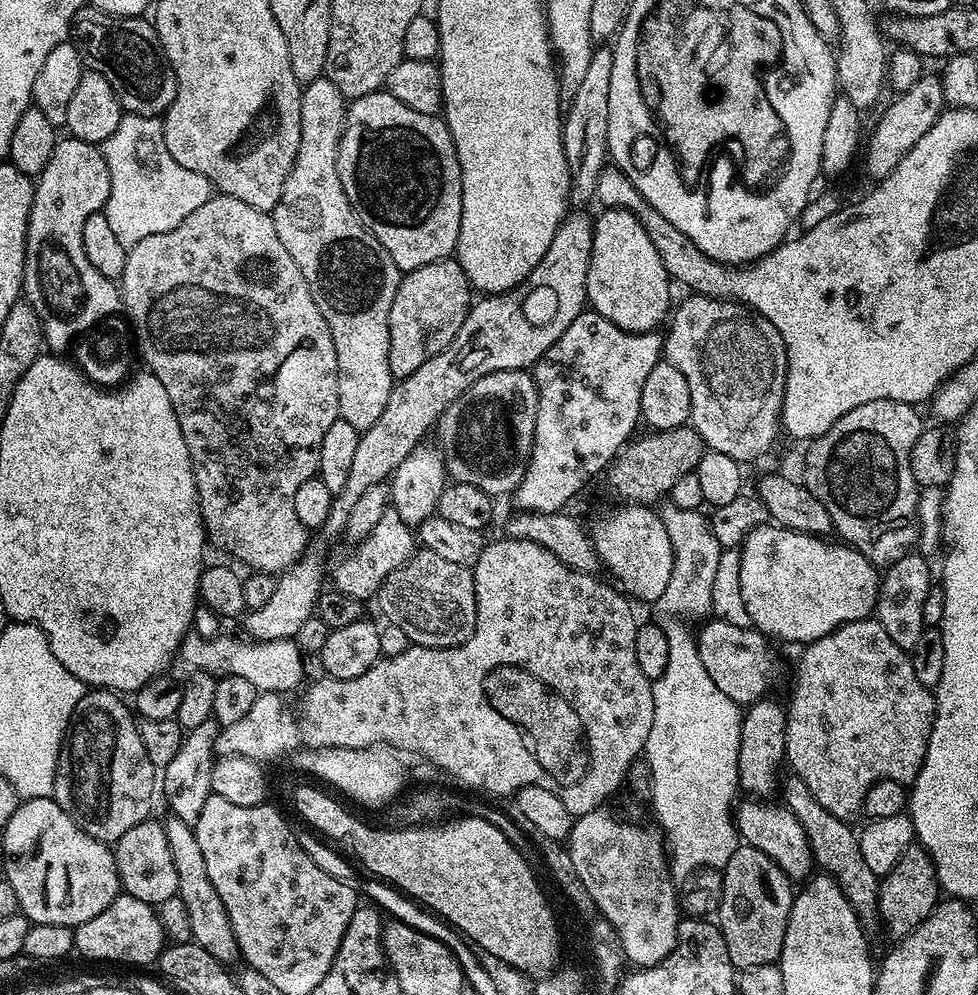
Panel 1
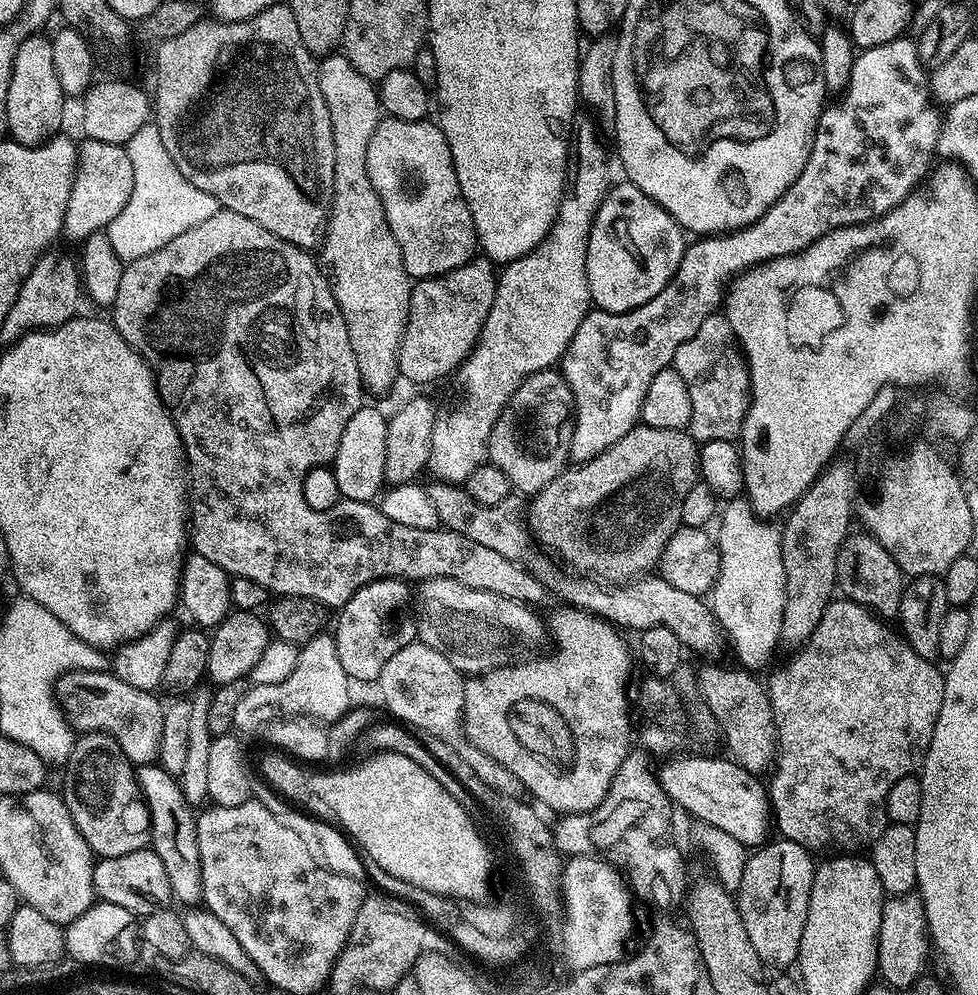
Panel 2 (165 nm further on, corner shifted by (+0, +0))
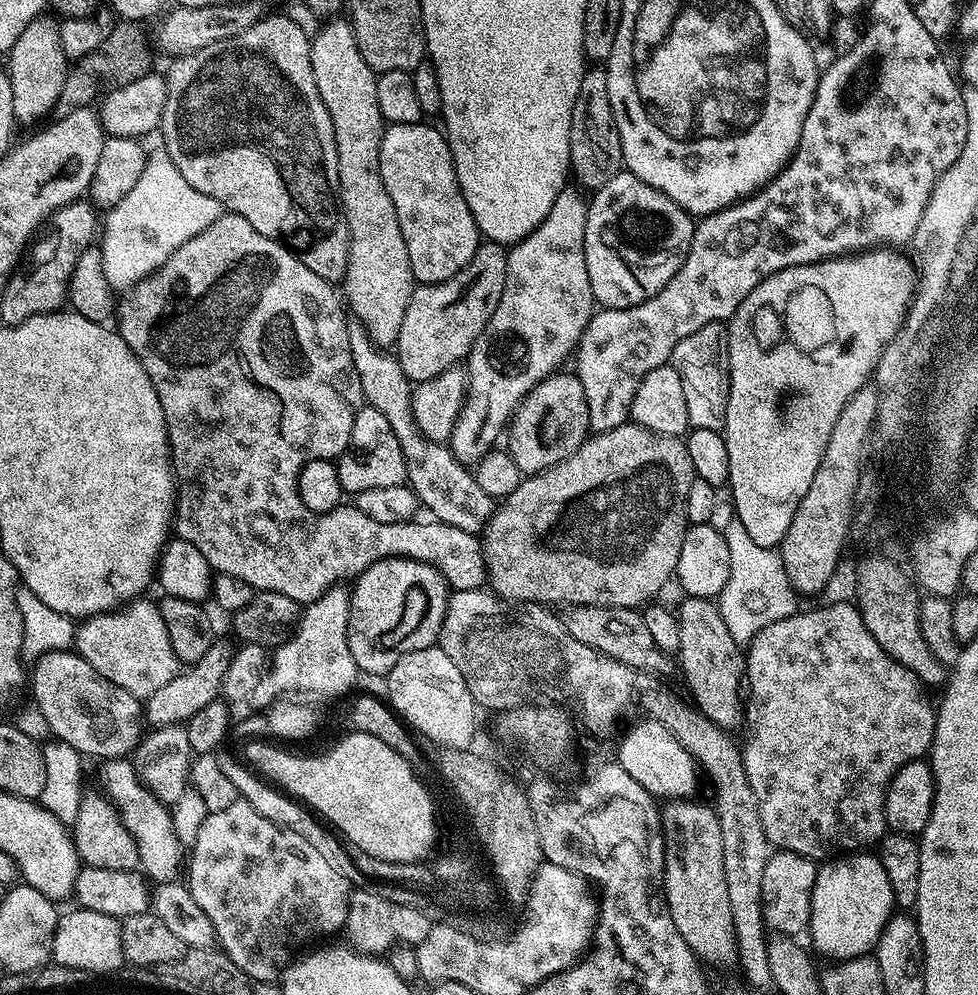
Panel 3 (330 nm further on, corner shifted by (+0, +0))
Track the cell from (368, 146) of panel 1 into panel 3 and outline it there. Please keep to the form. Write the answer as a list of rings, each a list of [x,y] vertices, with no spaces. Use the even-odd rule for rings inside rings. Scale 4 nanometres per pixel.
[[[427,123],[388,124],[380,147],[382,186],[386,186],[390,202],[394,202],[394,214],[398,214],[398,226],[402,226],[402,242],[406,242],[406,254],[410,254],[412,279],[417,285],[437,284],[446,282],[446,278],[454,278],[458,270],[472,261],[476,248],[482,242],[474,214],[470,214],[470,206],[466,206],[466,198],[462,198],[445,133],[439,127],[431,128]]]

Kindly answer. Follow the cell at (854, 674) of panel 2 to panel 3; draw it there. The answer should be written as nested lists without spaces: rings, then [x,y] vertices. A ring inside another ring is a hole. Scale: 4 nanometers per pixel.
[[[855,603],[849,604],[828,604],[825,608],[816,608],[813,612],[803,612],[797,610],[791,616],[782,618],[778,622],[774,622],[770,626],[763,628],[761,632],[752,640],[751,644],[746,648],[746,729],[748,728],[748,737],[742,740],[742,751],[744,754],[744,765],[746,766],[746,778],[750,790],[754,790],[754,795],[758,798],[758,815],[762,818],[762,827],[766,829],[766,838],[771,842],[773,849],[781,852],[793,852],[794,854],[802,854],[807,860],[815,860],[823,862],[833,859],[841,854],[852,854],[857,850],[868,850],[879,845],[880,841],[886,835],[886,825],[888,819],[884,813],[886,806],[886,794],[890,782],[898,774],[898,770],[902,770],[902,766],[906,766],[912,760],[918,760],[929,755],[932,739],[934,738],[934,730],[936,729],[936,708],[928,701],[925,685],[921,684],[920,679],[916,677],[910,670],[906,670],[906,666],[902,666],[894,658],[890,658],[890,654],[886,654],[886,650],[882,650],[882,646],[878,646],[878,642],[874,642],[874,634],[870,634],[870,630],[866,630],[866,622],[862,622],[862,614],[859,607]]]

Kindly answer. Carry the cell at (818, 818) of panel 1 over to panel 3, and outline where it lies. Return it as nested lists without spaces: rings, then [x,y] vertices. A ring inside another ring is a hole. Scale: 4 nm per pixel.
[[[685,595],[683,599],[680,608],[675,609],[678,618],[678,646],[680,647],[678,659],[680,659],[680,666],[684,670],[688,686],[696,698],[695,707],[719,728],[733,730],[732,728],[738,727],[739,724],[741,727],[746,720],[746,704],[742,699],[742,689],[746,684],[745,649],[738,642],[734,642],[730,630],[726,630],[726,622],[722,622],[719,607],[709,597]]]

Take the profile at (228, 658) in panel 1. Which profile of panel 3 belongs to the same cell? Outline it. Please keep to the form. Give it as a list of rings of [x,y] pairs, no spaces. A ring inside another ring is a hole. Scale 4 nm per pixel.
[[[148,598],[130,600],[113,611],[87,617],[76,629],[74,648],[102,678],[138,698],[154,694],[154,690],[166,686],[182,670],[174,646],[170,646],[170,634],[166,622],[162,622],[159,607]]]

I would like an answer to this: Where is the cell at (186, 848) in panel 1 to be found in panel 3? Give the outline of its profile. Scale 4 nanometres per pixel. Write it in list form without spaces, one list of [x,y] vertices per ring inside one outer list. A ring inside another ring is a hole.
[[[108,758],[100,768],[100,788],[106,799],[116,808],[121,822],[130,830],[138,846],[138,858],[143,875],[156,884],[165,884],[181,875],[186,860],[186,848],[175,833],[172,812],[140,780],[131,759]]]

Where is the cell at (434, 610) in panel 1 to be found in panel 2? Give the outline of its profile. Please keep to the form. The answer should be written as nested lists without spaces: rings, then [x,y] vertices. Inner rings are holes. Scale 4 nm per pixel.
[[[449,576],[419,581],[415,585],[410,608],[414,613],[419,643],[441,652],[462,674],[483,674],[492,671],[493,668],[507,665],[512,644],[536,644],[546,636],[545,623],[543,626],[529,605],[506,598],[502,594],[471,588]]]

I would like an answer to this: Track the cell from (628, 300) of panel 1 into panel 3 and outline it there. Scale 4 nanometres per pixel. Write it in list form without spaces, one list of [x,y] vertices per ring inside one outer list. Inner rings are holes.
[[[621,170],[606,186],[595,189],[586,218],[586,274],[590,274],[593,301],[606,308],[629,308],[656,296],[682,266],[694,238],[697,221],[662,190],[654,190],[634,173]]]

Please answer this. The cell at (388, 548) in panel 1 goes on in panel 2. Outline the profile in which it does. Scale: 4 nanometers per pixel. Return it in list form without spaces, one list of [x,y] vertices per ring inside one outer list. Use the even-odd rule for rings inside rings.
[[[221,208],[210,214],[206,222],[198,222],[198,226],[190,226],[186,234],[178,234],[178,238],[166,242],[166,246],[125,263],[122,283],[118,285],[118,298],[110,308],[110,320],[122,334],[124,341],[152,369],[156,388],[160,391],[160,400],[172,415],[180,441],[184,443],[186,479],[190,485],[190,544],[191,547],[192,544],[196,547],[193,548],[195,555],[210,558],[210,562],[214,562],[214,566],[222,566],[229,577],[241,576],[259,582],[269,594],[277,597],[314,598],[329,610],[343,608],[358,590],[362,590],[362,586],[375,580],[419,582],[439,576],[449,576],[471,588],[502,594],[511,600],[519,600],[521,604],[536,606],[546,595],[546,589],[535,572],[515,560],[502,558],[502,554],[497,554],[495,550],[490,550],[462,534],[449,532],[443,527],[414,530],[414,526],[390,522],[390,518],[379,511],[374,516],[376,524],[348,524],[348,512],[343,503],[335,504],[330,510],[310,510],[310,506],[306,506],[306,498],[302,498],[302,482],[306,474],[310,474],[312,468],[331,465],[336,458],[338,442],[342,440],[342,430],[346,430],[346,422],[350,422],[350,418],[354,418],[354,414],[362,406],[358,362],[354,362],[354,346],[350,346],[350,334],[346,330],[344,315],[321,265],[308,256],[311,255],[305,249],[270,234],[270,230],[258,226],[258,222],[246,218],[246,214]]]

